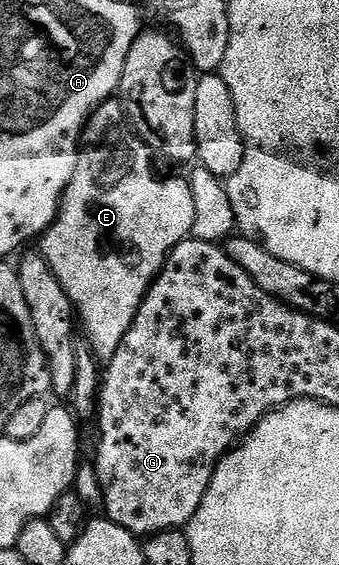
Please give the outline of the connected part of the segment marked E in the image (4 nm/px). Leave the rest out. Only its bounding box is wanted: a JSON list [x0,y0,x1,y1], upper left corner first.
[41,98,195,362]

